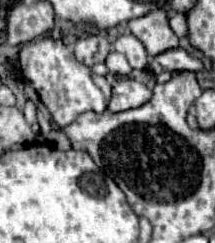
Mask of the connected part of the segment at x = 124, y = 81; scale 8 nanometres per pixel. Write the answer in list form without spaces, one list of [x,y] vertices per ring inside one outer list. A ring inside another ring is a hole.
[[[119,78],[113,82],[113,96],[109,102],[109,110],[111,112],[123,112],[123,110],[131,110],[131,108],[139,108],[145,102],[149,102],[153,96],[151,88],[131,80],[131,78]]]

